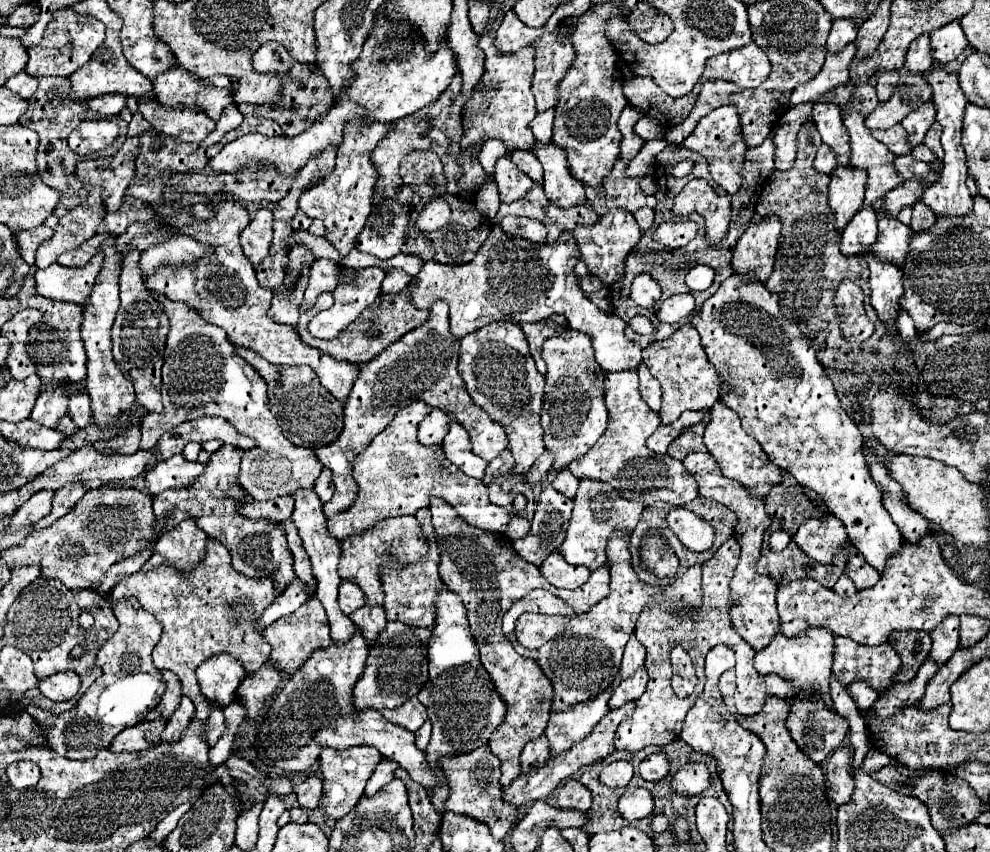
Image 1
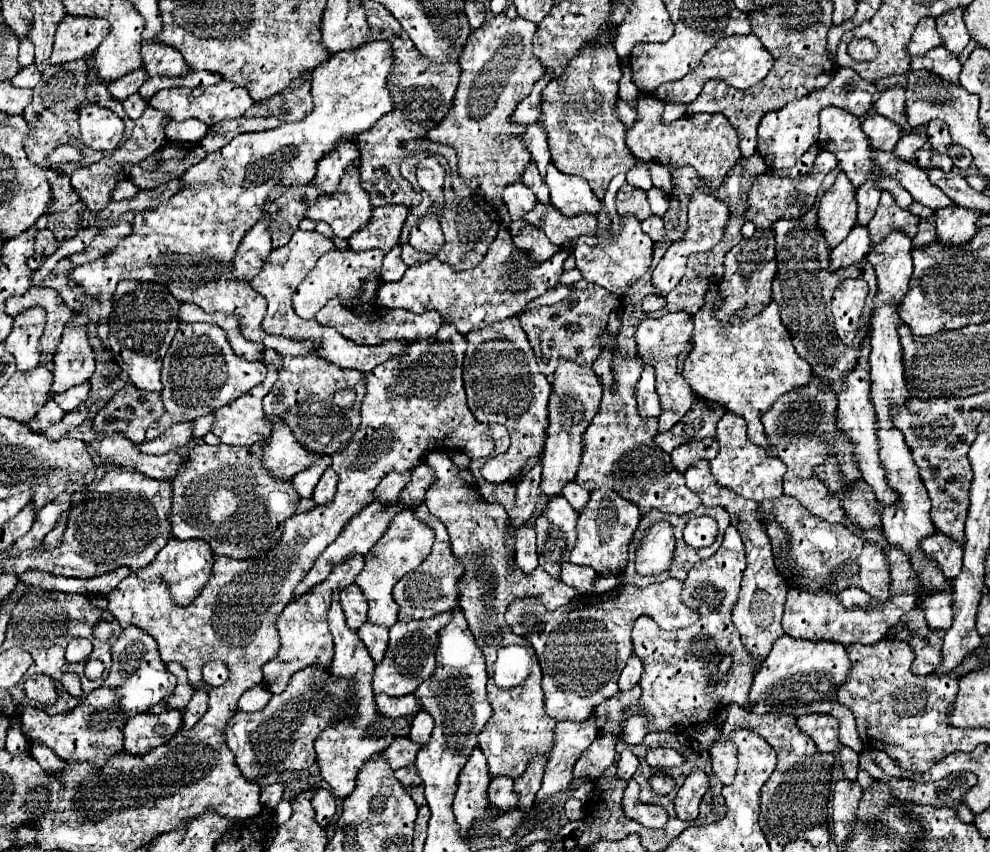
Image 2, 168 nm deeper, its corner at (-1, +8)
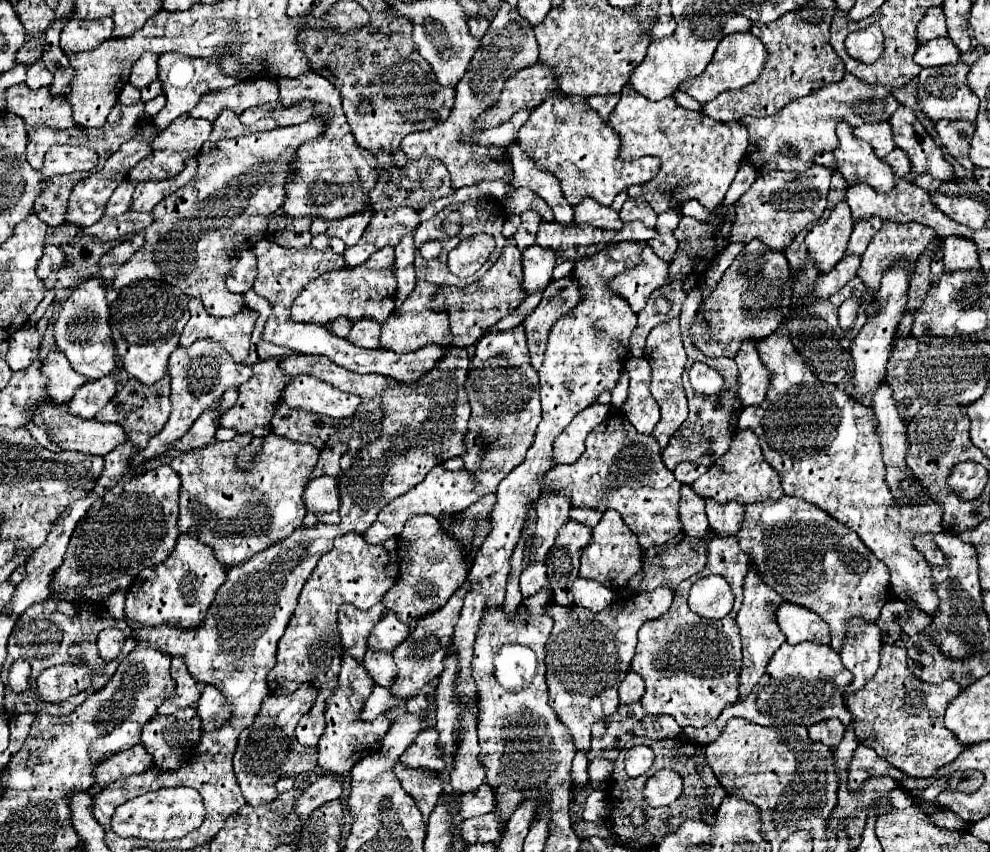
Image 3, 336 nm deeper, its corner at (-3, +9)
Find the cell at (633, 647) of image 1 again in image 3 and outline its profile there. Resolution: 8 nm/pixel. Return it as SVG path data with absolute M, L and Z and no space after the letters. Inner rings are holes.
M629 671L623 679L623 683L619 685L619 703L625 705L625 703L633 703L633 701L639 701L645 693L645 681L639 673L635 671Z

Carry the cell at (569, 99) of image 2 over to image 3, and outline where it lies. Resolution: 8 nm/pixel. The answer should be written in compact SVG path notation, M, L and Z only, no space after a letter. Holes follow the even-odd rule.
M547 95L547 99L533 109L527 123L519 129L517 143L531 159L559 179L565 199L573 205L583 197L591 197L601 205L611 205L619 191L631 185L643 185L659 173L659 159L652 156L621 161L619 135L611 125L599 119L599 113L591 109L581 95Z

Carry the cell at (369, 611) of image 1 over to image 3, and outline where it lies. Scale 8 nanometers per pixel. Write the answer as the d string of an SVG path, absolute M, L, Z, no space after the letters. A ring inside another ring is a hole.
M367 647L367 655L363 659L363 665L369 671L369 675L373 677L375 685L391 687L391 683L397 675L397 667L395 667L389 651L371 651L371 647Z

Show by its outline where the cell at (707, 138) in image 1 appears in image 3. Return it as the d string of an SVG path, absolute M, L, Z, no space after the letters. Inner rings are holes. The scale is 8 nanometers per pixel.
M625 85L621 91L621 101L607 121L621 137L619 157L623 161L639 159L641 155L653 155L661 161L661 171L655 179L629 187L631 197L641 197L651 207L661 213L667 207L679 207L687 199L697 199L703 207L715 209L747 153L747 127L741 121L715 121L699 111L689 111L675 105L673 97L661 101L649 101L631 85ZM645 107L649 107L645 111ZM669 195L669 199L665 199Z

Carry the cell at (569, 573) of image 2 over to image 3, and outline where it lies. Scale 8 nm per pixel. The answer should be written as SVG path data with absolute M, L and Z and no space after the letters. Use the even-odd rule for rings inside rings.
M577 577L573 587L571 587L571 593L575 597L575 605L581 605L593 613L605 609L611 601L613 601L613 591L603 587L601 583L595 583L591 579L583 579L583 577Z

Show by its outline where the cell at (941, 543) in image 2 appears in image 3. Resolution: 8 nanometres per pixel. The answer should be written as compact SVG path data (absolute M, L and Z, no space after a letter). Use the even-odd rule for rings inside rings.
M929 533L929 535L917 535L917 537L913 539L913 545L915 545L915 549L917 549L919 553L925 555L925 559L927 559L931 565L945 567L947 557L945 557L943 551L939 551L939 547L935 545L931 533Z

